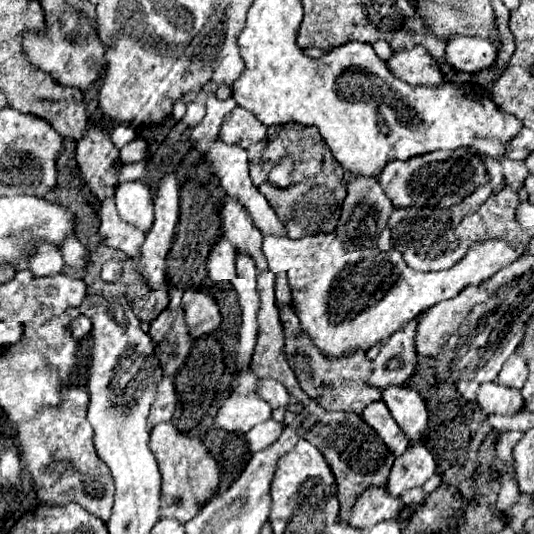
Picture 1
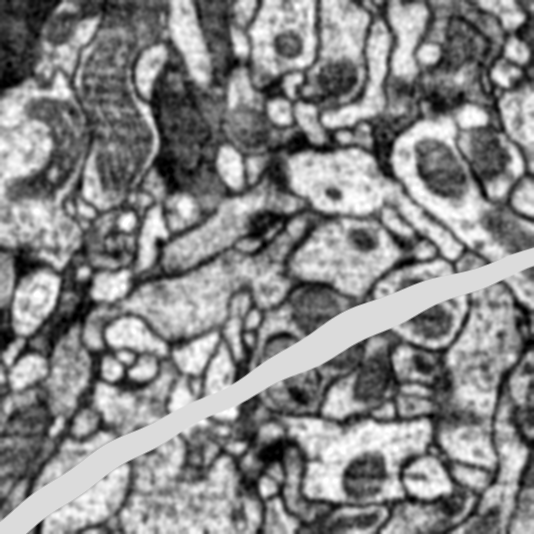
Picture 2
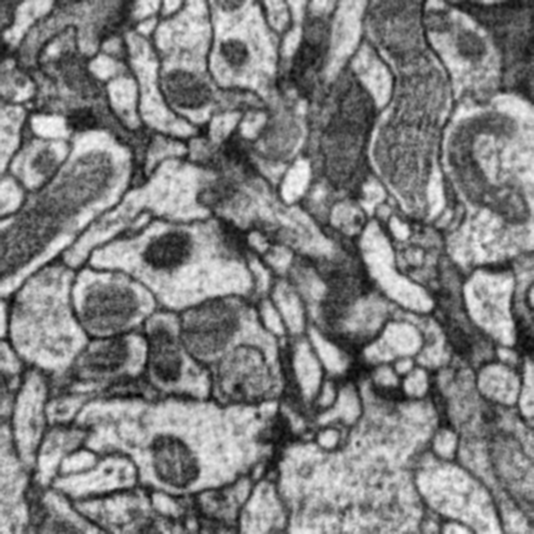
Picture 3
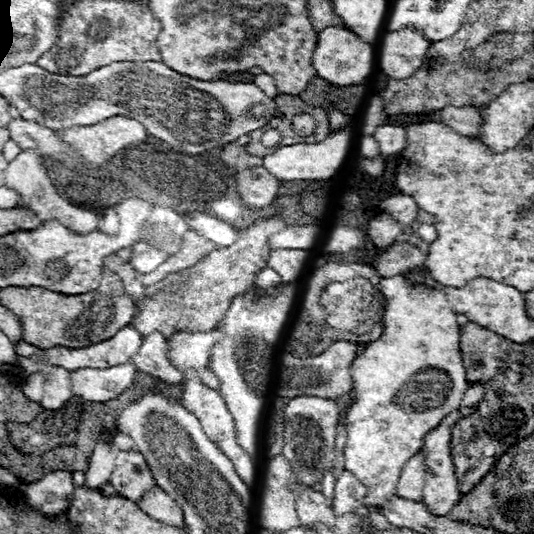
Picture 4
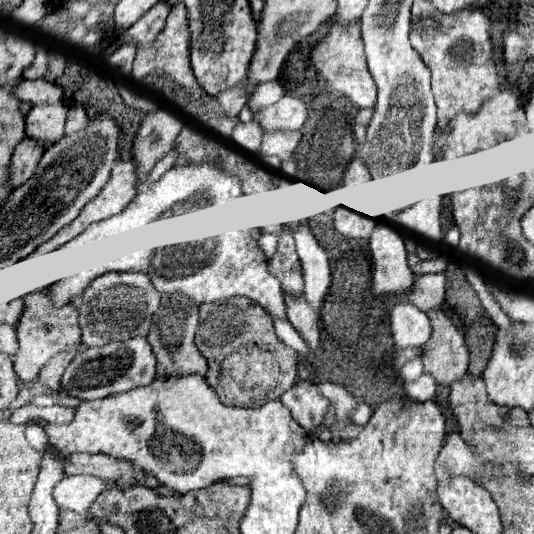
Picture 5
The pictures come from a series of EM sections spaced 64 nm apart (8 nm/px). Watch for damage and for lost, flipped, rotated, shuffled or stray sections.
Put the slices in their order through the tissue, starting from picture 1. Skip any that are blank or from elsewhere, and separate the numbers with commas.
1, 5, 4, 3, 2

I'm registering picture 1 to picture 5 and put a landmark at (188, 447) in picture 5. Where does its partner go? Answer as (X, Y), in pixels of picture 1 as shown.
(350, 87)

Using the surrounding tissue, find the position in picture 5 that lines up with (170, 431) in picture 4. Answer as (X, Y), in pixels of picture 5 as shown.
(94, 159)

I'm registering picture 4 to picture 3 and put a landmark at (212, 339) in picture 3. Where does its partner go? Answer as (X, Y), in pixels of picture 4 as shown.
(308, 329)

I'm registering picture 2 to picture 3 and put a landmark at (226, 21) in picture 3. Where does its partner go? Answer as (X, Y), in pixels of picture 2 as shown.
(301, 10)

